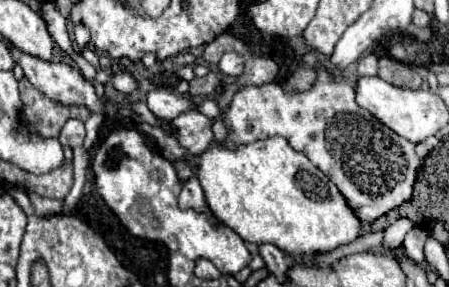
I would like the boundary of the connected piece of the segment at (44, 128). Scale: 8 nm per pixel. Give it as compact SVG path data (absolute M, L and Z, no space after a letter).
M23 77L19 81L19 91L23 99L23 115L25 115L25 127L29 131L41 133L43 137L59 137L61 127L65 125L67 119L75 117L85 121L91 113L85 107L63 107L63 105L53 105L53 101L45 101L33 85L29 85L29 79Z

